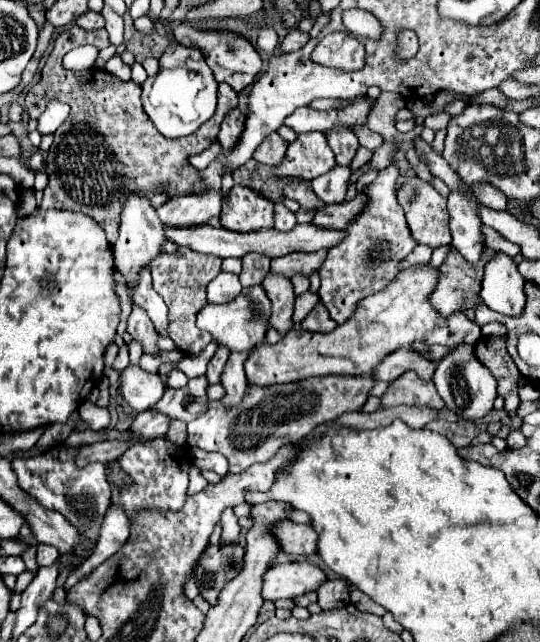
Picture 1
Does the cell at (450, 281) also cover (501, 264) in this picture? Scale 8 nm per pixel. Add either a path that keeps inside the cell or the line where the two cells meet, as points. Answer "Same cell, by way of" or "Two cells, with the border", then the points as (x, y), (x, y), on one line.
Two cells, with the border (480, 301), (479, 292), (481, 289), (481, 282), (484, 274), (484, 265), (487, 264), (489, 260), (491, 260), (492, 255), (495, 252)

